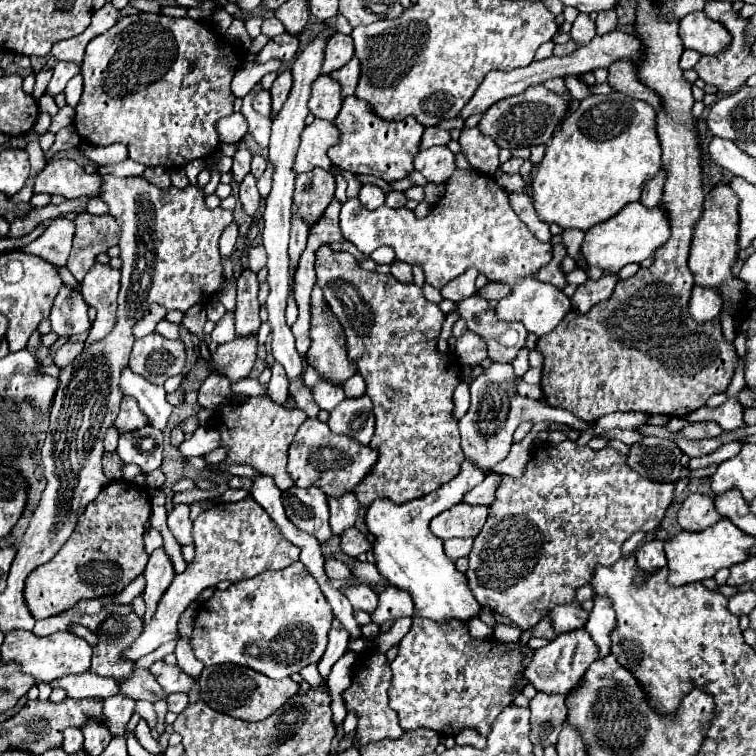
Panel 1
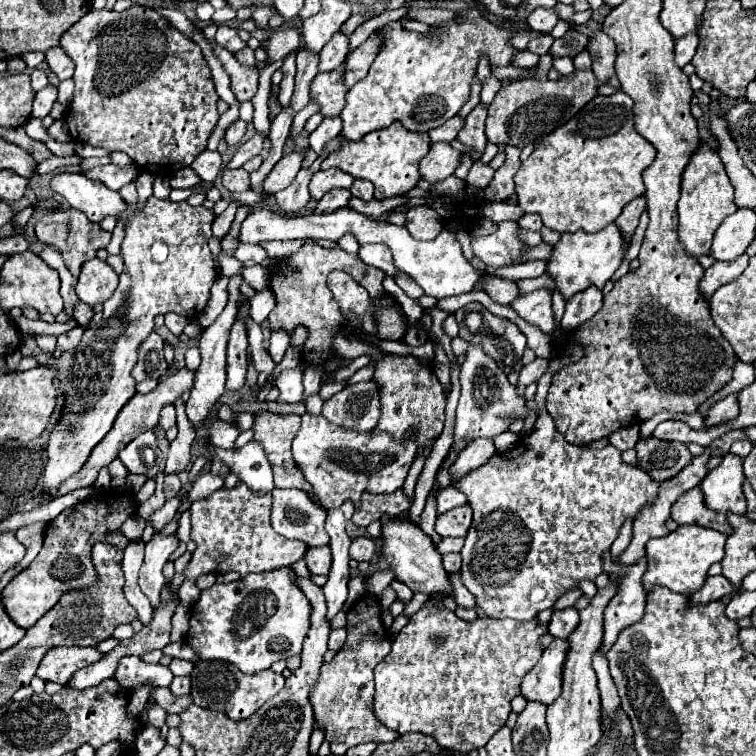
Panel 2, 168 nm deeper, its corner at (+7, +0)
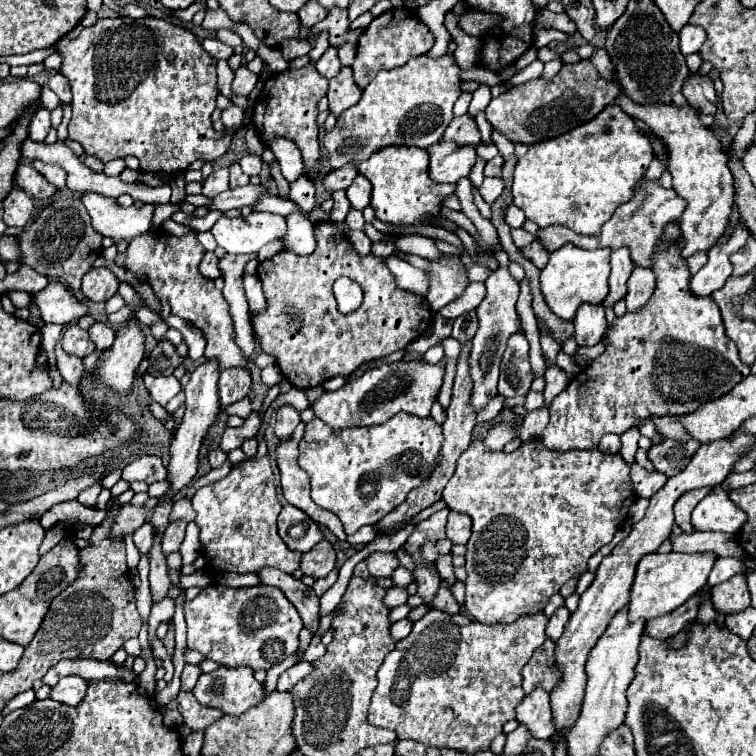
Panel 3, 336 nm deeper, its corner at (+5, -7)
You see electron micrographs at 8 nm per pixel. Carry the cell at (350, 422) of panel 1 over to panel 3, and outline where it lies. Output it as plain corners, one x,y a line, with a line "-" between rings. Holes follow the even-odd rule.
402,359
396,363
374,365
344,387
336,391
324,391
312,403
312,411
318,419
322,419
334,429
380,425
400,411
406,411
416,417
428,417
444,383
444,371
446,359
434,365
424,359

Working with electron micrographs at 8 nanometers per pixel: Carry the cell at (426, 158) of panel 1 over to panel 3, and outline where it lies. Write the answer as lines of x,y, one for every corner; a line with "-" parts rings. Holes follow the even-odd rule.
442,139
436,145
426,147
426,151
430,155
428,173
430,173
430,179
436,183
458,183
462,177
470,175
474,163
476,163
476,149
472,145
458,145
458,143

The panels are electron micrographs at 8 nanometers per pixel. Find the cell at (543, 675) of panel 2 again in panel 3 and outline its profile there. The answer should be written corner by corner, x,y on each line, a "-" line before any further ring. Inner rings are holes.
542,689
524,697
516,709
516,721
524,725
532,737
550,739
556,731
550,709
550,697

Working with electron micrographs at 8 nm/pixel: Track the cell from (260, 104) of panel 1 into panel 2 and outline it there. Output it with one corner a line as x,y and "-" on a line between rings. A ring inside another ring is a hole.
208,42
212,48
212,54
220,60
224,70
230,74
232,80
232,92
238,102
248,102
258,90
258,70
250,66
242,66
232,52
228,52
218,42

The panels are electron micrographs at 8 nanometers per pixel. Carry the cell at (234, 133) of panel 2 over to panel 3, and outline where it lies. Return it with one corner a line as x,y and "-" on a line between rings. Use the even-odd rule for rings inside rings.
228,105
226,109
222,109
222,123
224,127
240,127
242,123
242,117
244,117
244,109
238,107
238,105

